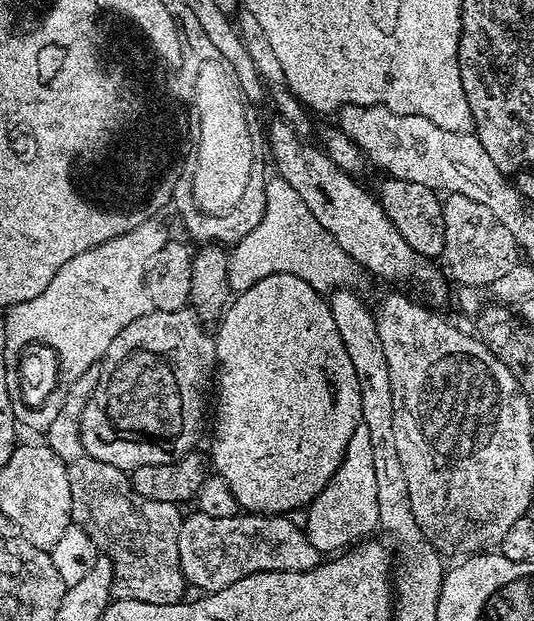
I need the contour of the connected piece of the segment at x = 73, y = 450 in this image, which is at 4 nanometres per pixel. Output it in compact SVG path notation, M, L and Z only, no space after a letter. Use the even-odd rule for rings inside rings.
M94 367L66 385L63 400L56 407L57 424L51 424L47 429L48 446L60 456L71 482L71 514L75 524L90 536L98 553L113 563L113 600L180 604L187 587L179 566L182 509L171 502L139 498L122 469L91 458L81 441L77 412L86 408L100 373L100 369ZM65 416L69 416L69 420L65 420Z

